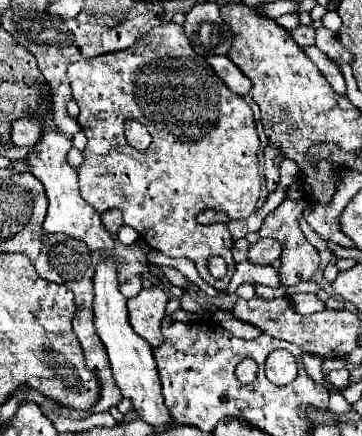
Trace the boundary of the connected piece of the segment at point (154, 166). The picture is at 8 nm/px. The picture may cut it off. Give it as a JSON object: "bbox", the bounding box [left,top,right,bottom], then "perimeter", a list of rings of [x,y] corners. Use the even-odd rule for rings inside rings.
{"bbox":[67,21,261,291],"perimeter":[[[173,21],[151,29],[129,49],[71,63],[67,73],[73,99],[81,107],[77,121],[89,139],[87,147],[83,149],[83,163],[79,167],[81,197],[99,215],[109,209],[121,209],[125,225],[131,225],[149,247],[161,251],[167,257],[191,259],[205,283],[217,291],[227,289],[235,271],[235,261],[231,259],[229,251],[233,243],[229,229],[225,223],[201,225],[197,215],[203,209],[213,209],[225,213],[231,219],[241,219],[255,211],[261,177],[257,159],[259,135],[255,129],[253,109],[243,97],[237,97],[221,81],[203,55],[193,51],[183,25]],[[127,119],[137,119],[149,129],[151,145],[145,151],[129,147],[124,135]],[[215,255],[227,261],[227,273],[223,279],[215,279],[209,273],[207,261]]]}

